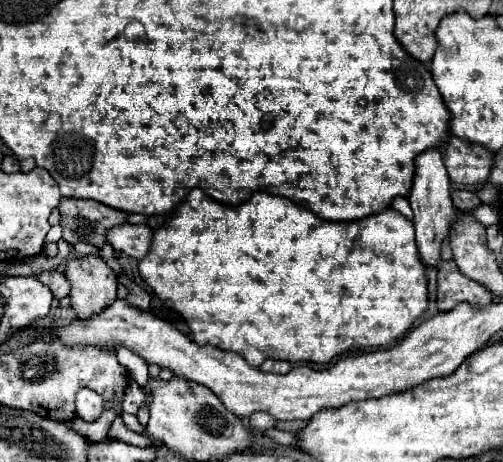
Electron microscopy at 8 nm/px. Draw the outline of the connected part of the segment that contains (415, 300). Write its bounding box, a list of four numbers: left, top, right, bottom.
[138,189,428,367]

